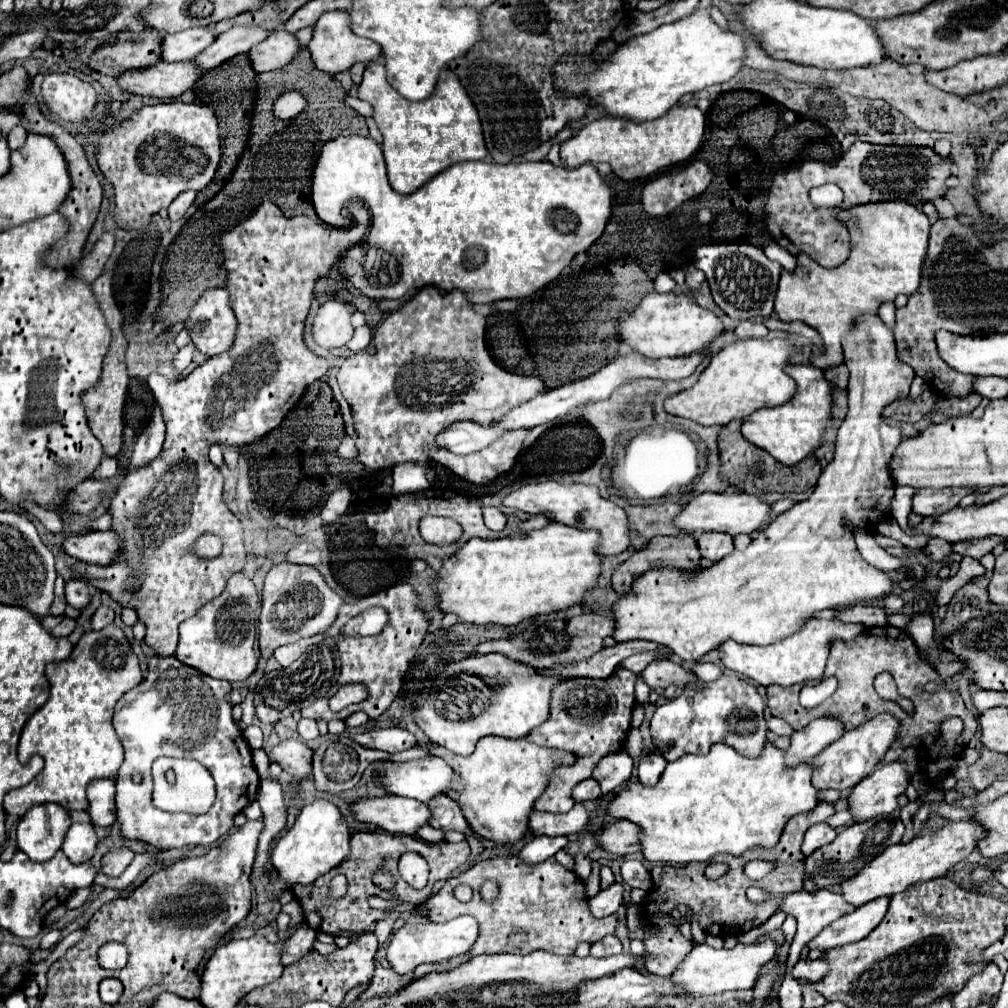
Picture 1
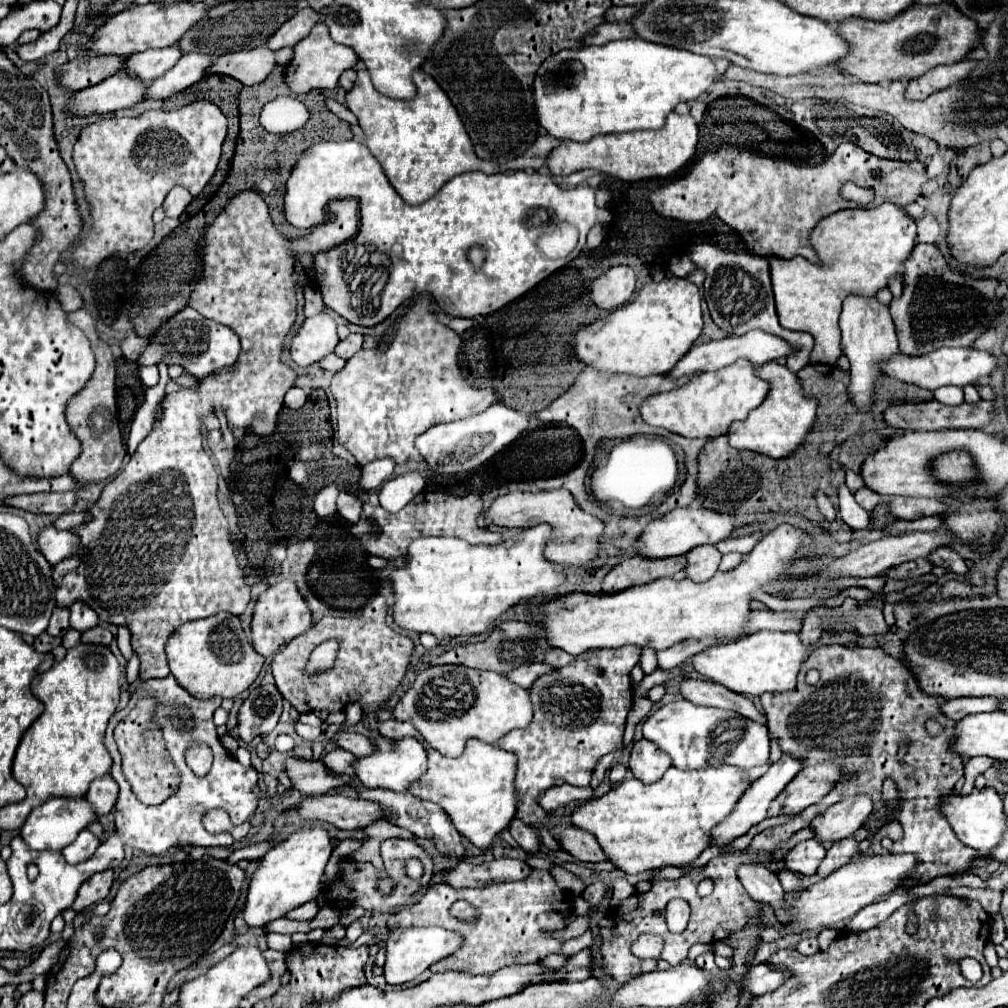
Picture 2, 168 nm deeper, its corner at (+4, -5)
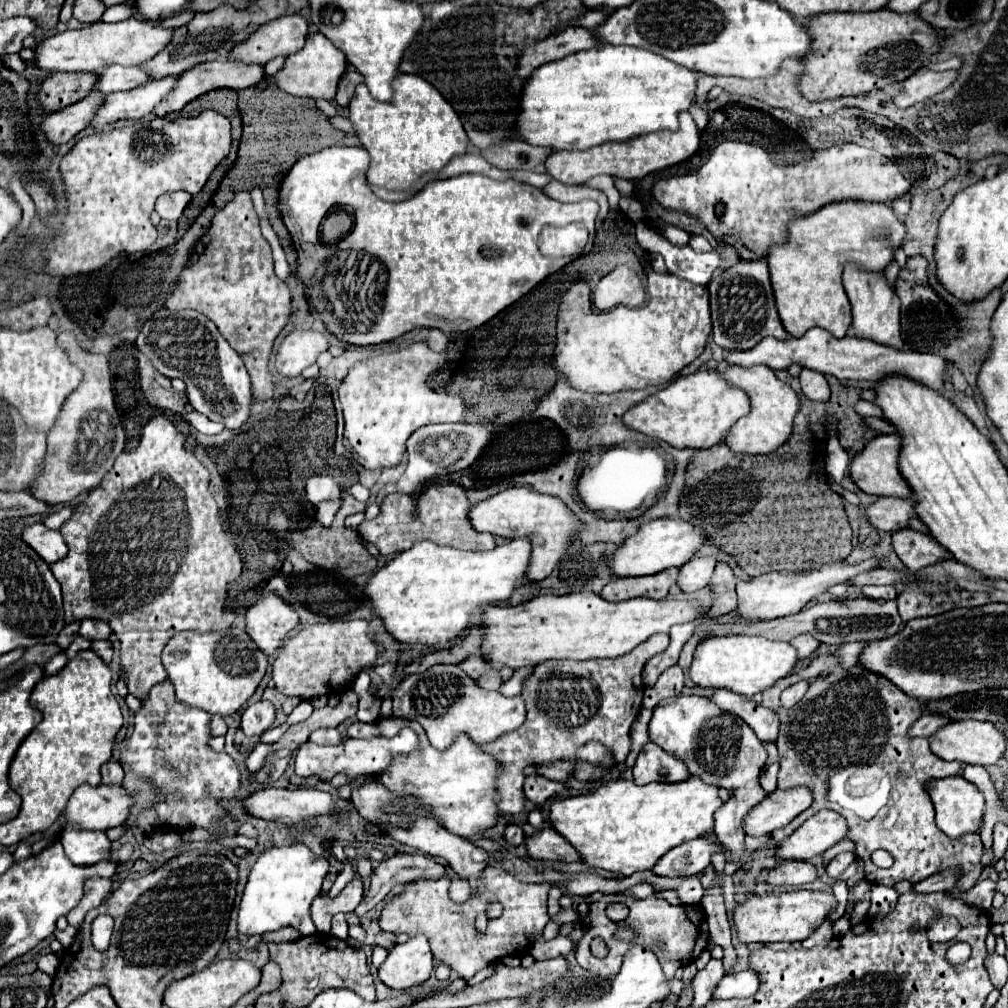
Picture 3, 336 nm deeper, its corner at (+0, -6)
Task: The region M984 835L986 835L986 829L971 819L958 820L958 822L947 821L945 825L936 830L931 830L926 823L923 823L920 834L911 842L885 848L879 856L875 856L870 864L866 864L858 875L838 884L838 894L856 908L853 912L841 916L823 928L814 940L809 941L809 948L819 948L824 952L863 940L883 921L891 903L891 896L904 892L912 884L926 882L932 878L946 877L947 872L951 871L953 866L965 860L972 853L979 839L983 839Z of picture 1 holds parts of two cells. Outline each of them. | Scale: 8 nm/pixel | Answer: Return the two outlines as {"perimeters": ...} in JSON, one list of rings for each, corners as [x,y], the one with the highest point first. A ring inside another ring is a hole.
{"perimeters":[[[[971,819],[958,820],[958,822],[947,821],[945,825],[936,830],[931,830],[926,823],[923,823],[920,828],[920,834],[911,842],[895,844],[885,848],[883,852],[879,853],[879,856],[875,856],[870,864],[866,864],[866,867],[862,868],[858,875],[838,884],[838,894],[842,896],[843,900],[848,901],[849,904],[859,907],[875,900],[875,898],[891,897],[899,892],[904,892],[912,884],[926,882],[926,880],[932,880],[932,878],[946,877],[947,872],[951,871],[953,866],[965,860],[972,853],[979,839],[983,839],[984,835],[986,835],[986,829],[983,829],[982,825]]],[[[879,897],[863,906],[856,907],[853,912],[841,916],[823,928],[814,940],[809,941],[809,948],[819,948],[824,952],[863,940],[883,921],[890,903],[890,897]]]]}

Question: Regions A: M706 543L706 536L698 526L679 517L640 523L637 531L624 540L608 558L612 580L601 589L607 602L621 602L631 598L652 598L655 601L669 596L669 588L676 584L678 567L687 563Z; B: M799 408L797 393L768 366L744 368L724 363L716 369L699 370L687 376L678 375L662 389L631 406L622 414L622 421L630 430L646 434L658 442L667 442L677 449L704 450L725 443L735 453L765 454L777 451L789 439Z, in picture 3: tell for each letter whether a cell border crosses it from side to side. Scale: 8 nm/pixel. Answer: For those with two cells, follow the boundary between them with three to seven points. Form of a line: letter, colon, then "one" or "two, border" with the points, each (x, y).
A: two, border (677, 567), (666, 567), (651, 575), (615, 576), (613, 578)
B: two, border (715, 369), (729, 385), (739, 388), (749, 402), (749, 411), (722, 436), (722, 442)

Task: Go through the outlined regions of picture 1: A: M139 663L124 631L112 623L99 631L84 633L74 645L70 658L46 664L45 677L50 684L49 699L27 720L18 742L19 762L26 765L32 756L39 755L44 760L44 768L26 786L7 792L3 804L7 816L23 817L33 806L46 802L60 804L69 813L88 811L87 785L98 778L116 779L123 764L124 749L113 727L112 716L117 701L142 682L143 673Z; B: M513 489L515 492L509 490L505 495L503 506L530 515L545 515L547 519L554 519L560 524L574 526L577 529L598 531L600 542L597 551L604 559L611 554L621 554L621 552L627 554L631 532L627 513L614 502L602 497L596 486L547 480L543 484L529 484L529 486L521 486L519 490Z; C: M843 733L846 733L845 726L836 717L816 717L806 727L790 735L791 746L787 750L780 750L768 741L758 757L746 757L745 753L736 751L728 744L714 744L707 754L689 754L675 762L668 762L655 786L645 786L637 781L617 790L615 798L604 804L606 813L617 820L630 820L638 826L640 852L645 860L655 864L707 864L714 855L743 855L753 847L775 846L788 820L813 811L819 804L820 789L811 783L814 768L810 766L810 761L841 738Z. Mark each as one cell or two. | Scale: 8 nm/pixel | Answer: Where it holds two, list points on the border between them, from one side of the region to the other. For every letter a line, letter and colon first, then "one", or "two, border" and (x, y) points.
A: one
B: one
C: two, border (784, 750), (783, 762), (788, 767), (803, 762), (809, 763)

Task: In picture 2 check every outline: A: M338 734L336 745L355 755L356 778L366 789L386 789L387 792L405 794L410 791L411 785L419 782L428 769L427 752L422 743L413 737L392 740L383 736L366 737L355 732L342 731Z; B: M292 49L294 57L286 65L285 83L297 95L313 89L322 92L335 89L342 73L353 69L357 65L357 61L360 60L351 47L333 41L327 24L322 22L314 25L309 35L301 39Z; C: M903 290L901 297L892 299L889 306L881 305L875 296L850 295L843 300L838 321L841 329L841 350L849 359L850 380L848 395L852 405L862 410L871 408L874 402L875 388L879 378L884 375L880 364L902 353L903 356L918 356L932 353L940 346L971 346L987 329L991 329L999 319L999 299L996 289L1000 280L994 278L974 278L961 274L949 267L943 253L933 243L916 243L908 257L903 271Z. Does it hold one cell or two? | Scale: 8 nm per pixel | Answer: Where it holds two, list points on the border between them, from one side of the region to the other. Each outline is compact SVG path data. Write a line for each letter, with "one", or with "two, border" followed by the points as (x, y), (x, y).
A: two, border (369, 738), (377, 745), (377, 750), (369, 755), (356, 758)
B: one
C: two, border (888, 306), (887, 308), (897, 337), (899, 352)

